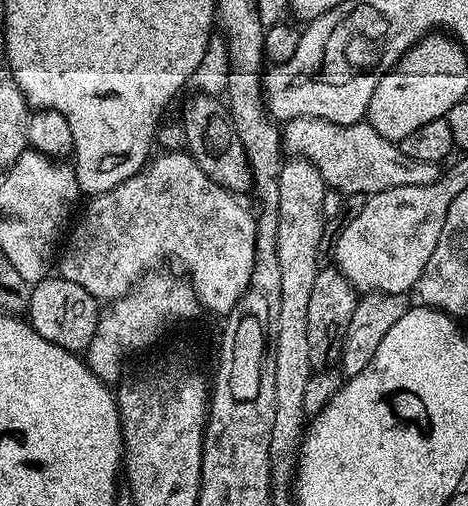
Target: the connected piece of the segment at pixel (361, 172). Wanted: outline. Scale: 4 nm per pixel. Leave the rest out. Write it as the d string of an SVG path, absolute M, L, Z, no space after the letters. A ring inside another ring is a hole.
M300 116L284 125L283 148L286 153L310 160L325 179L326 185L341 194L372 194L391 190L395 186L427 186L434 184L443 173L436 164L419 162L419 158L403 154L400 143L388 140L368 122L336 124Z

